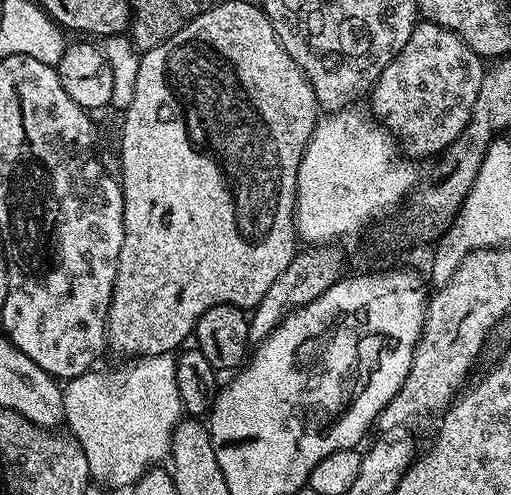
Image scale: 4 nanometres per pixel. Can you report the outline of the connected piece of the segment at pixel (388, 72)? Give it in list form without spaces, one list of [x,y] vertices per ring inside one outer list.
[[[417,23],[406,46],[402,46],[395,60],[388,63],[372,85],[370,111],[392,132],[409,157],[435,157],[466,130],[485,67],[482,57],[474,54],[458,34],[437,24]]]

